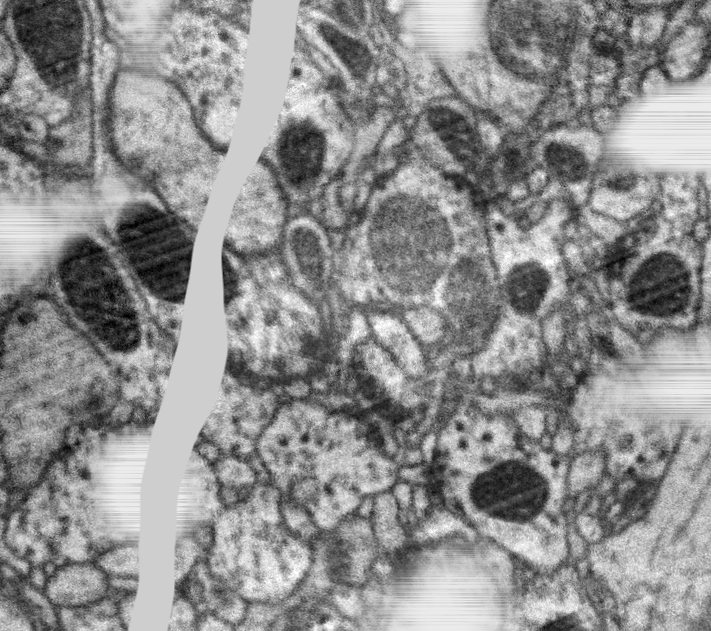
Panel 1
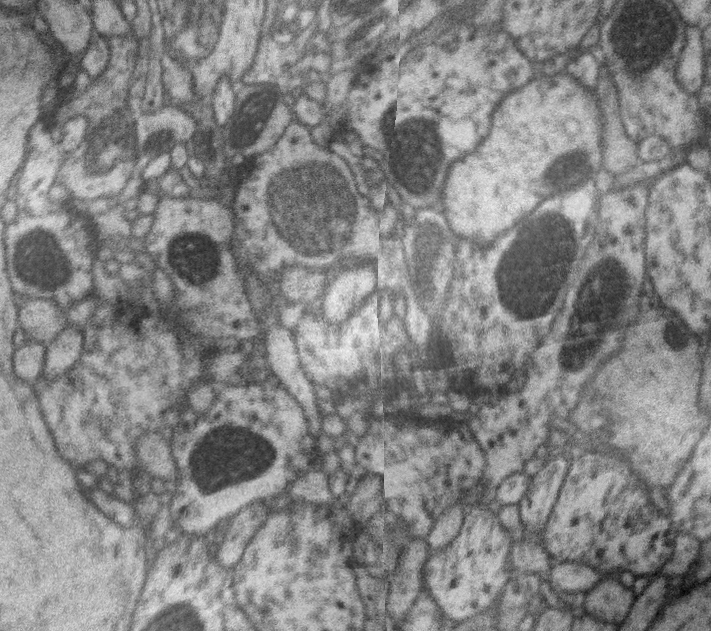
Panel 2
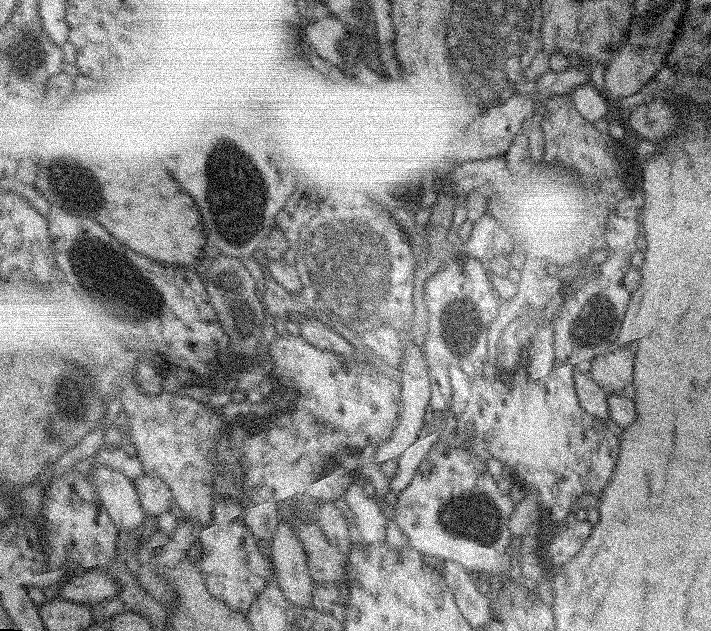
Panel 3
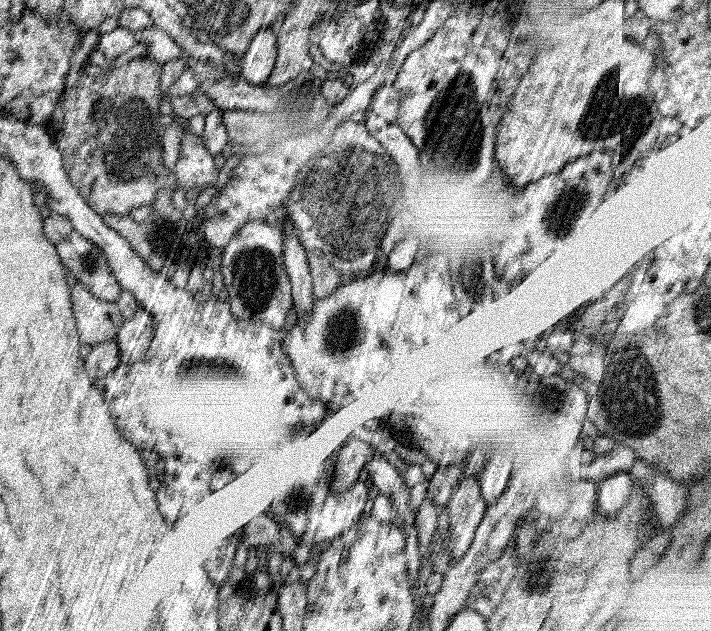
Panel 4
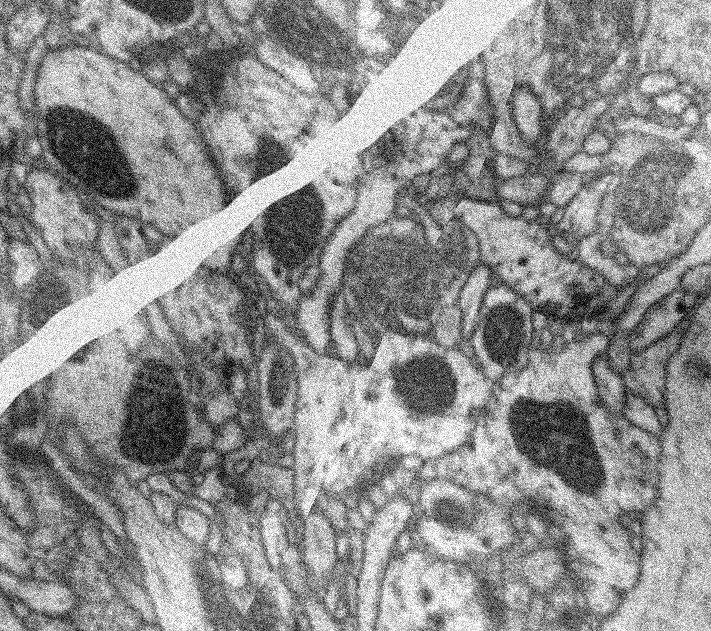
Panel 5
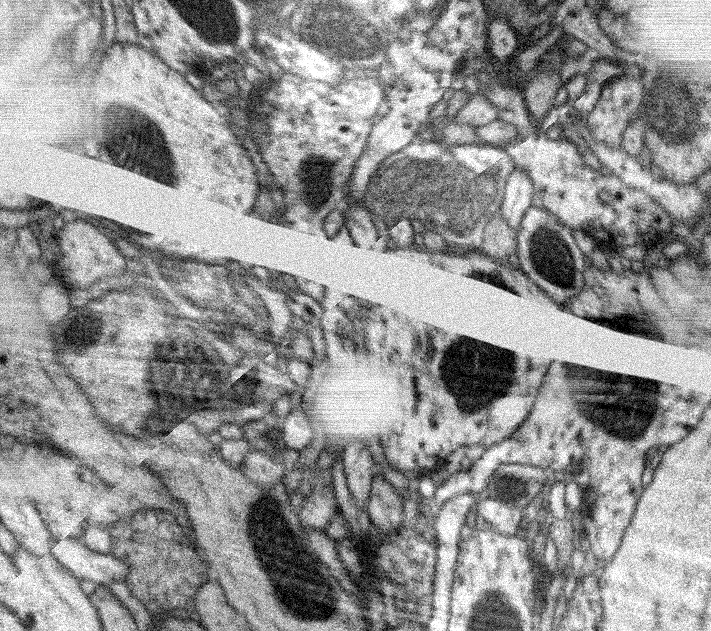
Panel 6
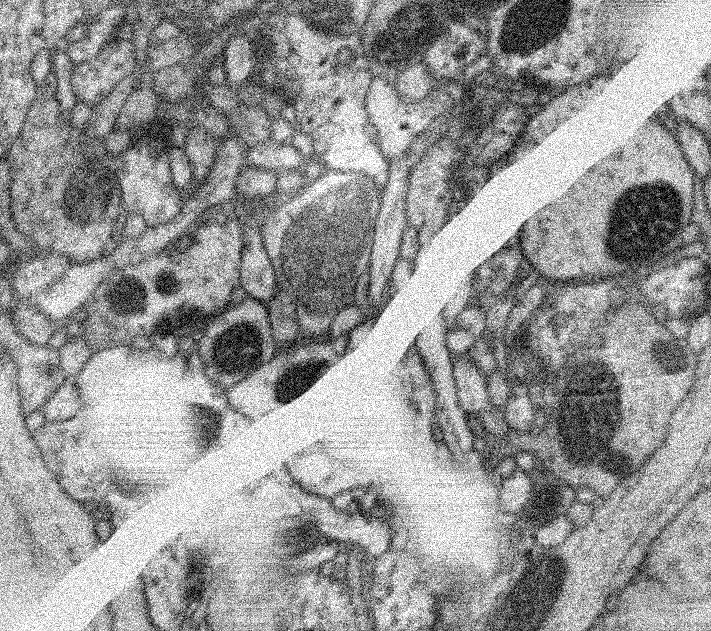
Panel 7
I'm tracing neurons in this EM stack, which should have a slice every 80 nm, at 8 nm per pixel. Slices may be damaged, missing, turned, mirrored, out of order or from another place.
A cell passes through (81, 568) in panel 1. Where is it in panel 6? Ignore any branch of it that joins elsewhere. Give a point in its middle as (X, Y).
(121, 630)

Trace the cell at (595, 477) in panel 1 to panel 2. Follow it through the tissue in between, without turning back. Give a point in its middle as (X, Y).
(154, 457)

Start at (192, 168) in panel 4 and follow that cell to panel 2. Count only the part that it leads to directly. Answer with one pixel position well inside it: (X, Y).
(169, 183)

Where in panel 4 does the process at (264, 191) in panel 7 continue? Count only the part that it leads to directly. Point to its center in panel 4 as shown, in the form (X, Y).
(245, 128)

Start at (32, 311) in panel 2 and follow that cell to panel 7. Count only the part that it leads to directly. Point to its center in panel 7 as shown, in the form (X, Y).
(37, 376)

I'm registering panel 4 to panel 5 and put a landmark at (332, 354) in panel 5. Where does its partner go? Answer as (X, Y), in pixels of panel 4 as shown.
(418, 257)

